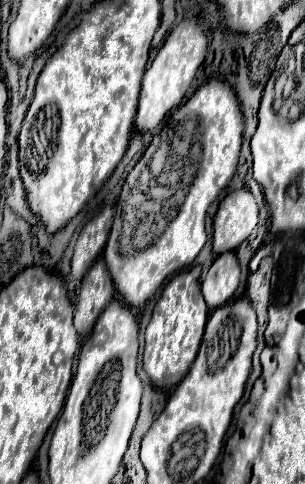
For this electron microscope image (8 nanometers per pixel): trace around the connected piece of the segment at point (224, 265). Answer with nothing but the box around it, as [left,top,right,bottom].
[201,252,241,308]

